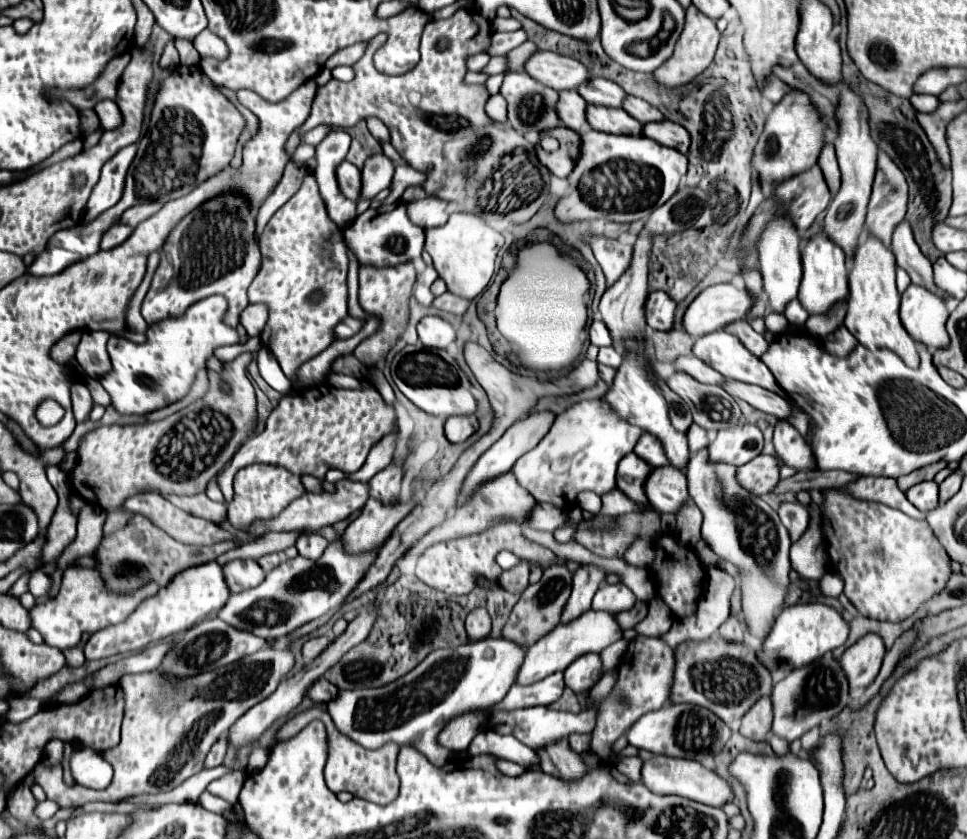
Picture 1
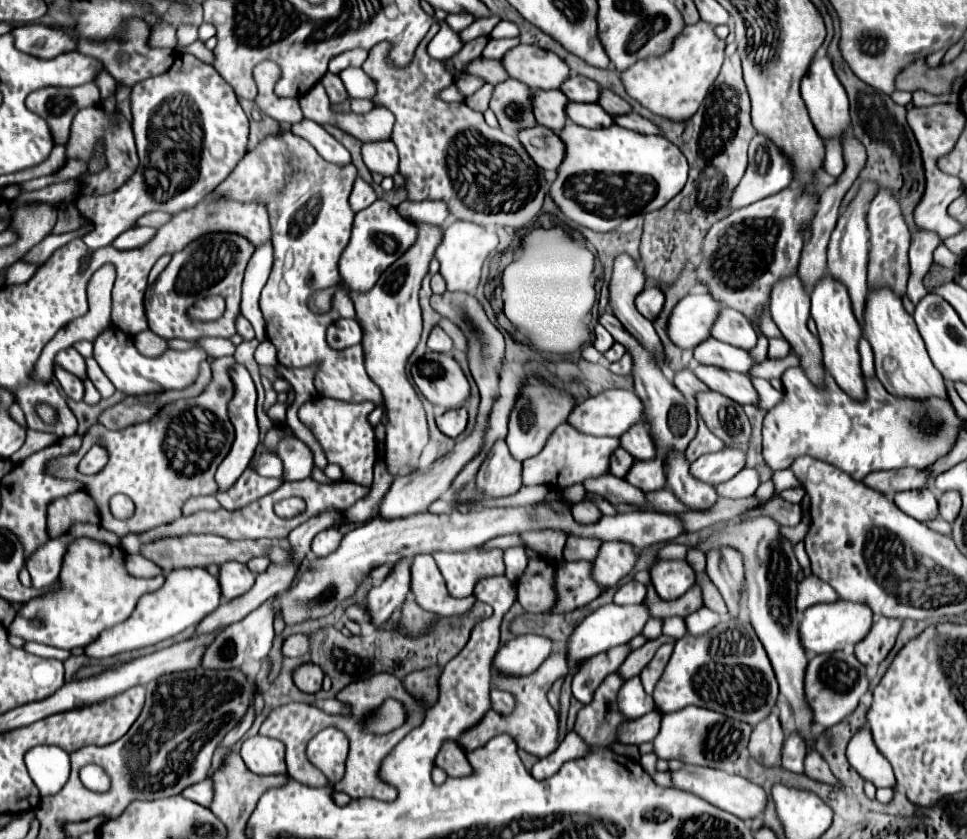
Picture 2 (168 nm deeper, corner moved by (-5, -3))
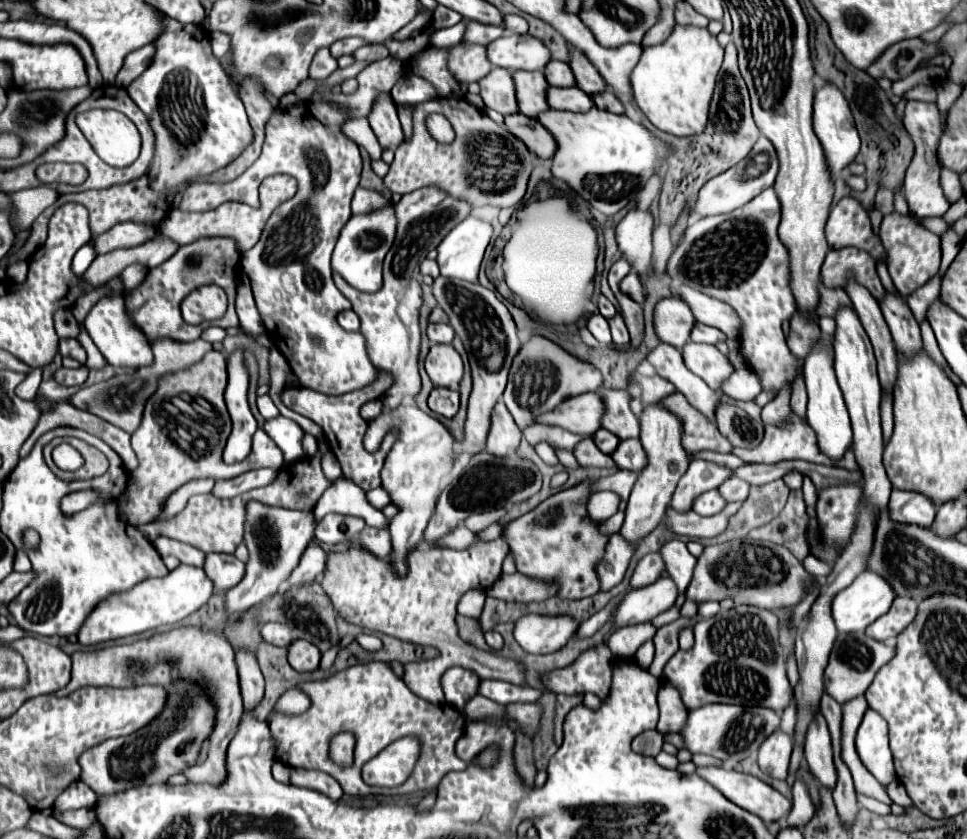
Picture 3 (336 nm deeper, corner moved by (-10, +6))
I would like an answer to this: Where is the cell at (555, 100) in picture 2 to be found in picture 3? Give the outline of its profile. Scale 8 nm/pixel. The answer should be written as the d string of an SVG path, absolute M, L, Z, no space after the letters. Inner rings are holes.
M515 70L513 74L515 80L515 98L519 104L519 112L525 116L537 116L547 108L547 82L543 72L525 72L525 70Z

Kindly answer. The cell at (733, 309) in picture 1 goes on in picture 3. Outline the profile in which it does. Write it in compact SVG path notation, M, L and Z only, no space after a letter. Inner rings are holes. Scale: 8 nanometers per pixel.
M669 296L657 302L653 322L655 322L657 338L681 350L689 338L695 318L685 302L681 302L677 296Z

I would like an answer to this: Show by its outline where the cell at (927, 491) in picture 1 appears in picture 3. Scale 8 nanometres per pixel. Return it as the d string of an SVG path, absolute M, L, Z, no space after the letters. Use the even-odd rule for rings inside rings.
M893 488L889 512L893 520L899 520L901 524L919 524L921 528L929 528L935 520L933 502L919 492L905 492Z

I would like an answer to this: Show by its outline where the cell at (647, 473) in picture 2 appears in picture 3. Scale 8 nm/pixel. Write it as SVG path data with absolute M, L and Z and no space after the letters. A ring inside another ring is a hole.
M621 440L619 448L615 448L611 458L615 460L615 464L619 464L619 468L633 472L641 472L641 468L647 462L647 456L639 440Z

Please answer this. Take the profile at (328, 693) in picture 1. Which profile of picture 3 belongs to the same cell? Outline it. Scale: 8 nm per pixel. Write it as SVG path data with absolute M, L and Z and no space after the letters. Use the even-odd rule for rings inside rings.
M293 640L289 646L289 664L299 672L311 672L319 666L321 652L307 640Z

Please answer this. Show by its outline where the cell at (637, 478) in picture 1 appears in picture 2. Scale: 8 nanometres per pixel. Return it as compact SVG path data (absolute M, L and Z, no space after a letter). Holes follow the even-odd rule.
M618 449L610 459L610 473L614 477L624 479L626 473L630 471L630 465L634 465L634 457L630 457L630 453L626 453L624 449Z

